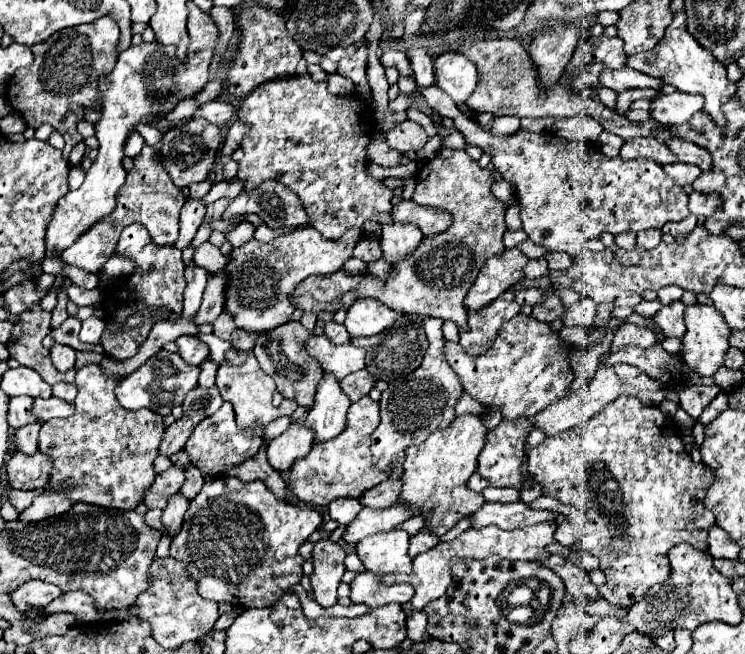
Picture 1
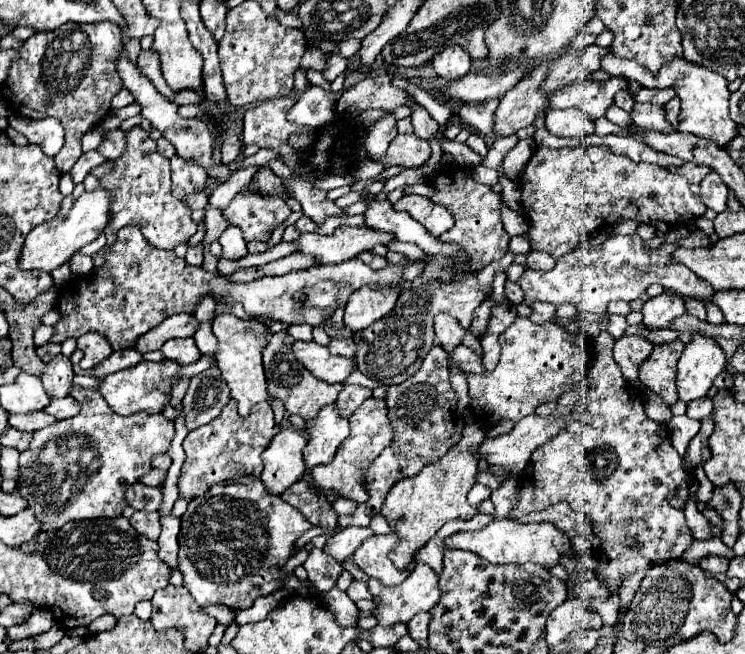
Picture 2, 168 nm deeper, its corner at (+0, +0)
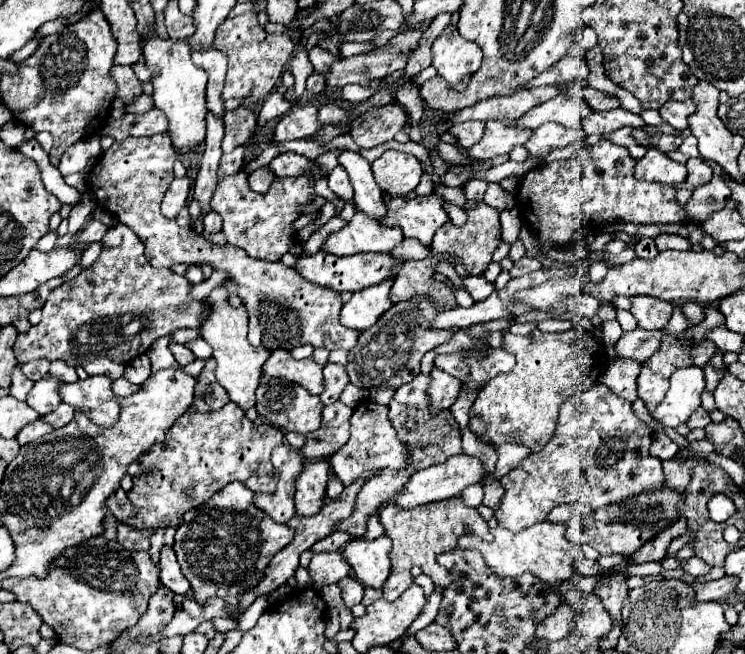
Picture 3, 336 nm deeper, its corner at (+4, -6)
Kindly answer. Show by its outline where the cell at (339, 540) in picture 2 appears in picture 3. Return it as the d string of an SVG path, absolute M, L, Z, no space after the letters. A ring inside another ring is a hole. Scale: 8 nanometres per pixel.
M340 551L332 553L316 553L310 561L310 579L316 583L316 587L326 587L332 583L338 583L340 579L348 577L350 565L344 561Z

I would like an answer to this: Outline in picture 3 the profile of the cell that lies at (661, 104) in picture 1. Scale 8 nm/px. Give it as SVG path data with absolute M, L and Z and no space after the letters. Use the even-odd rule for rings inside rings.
M622 107L612 109L612 111L600 111L600 113L592 113L590 117L584 119L584 131L588 131L588 135L608 135L620 127L632 125L632 127L642 127L644 121L640 115L634 115Z

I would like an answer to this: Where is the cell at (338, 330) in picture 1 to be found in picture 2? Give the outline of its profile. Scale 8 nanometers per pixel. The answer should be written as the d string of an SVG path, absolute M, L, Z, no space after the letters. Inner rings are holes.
M330 339L328 349L332 355L344 355L344 357L354 357L356 345L352 339Z

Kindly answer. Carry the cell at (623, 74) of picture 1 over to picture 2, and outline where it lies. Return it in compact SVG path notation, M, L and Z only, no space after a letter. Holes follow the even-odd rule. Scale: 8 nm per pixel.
M610 77L606 81L582 79L550 95L550 109L576 107L590 119L604 117L604 111L612 105L618 91L628 91L626 77Z

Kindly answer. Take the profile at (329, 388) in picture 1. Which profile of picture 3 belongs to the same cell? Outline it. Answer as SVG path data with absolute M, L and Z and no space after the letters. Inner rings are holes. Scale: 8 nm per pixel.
M328 459L308 461L304 465L302 475L296 483L296 513L302 517L312 517L320 511L322 501L326 497L326 481L328 481Z

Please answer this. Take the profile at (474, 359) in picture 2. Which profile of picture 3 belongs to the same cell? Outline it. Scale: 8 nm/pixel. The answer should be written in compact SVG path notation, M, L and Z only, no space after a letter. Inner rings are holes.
M436 367L432 369L430 377L432 383L428 385L428 409L432 411L432 415L436 415L444 409L450 409L450 405L456 401L460 391L460 381Z

